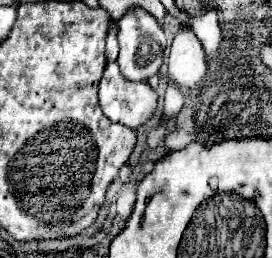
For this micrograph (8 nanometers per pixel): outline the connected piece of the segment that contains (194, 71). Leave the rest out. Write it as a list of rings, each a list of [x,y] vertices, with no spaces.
[[[188,22],[180,24],[180,30],[172,40],[168,58],[168,76],[172,84],[184,90],[194,90],[204,80],[206,70],[206,54],[198,36]]]

